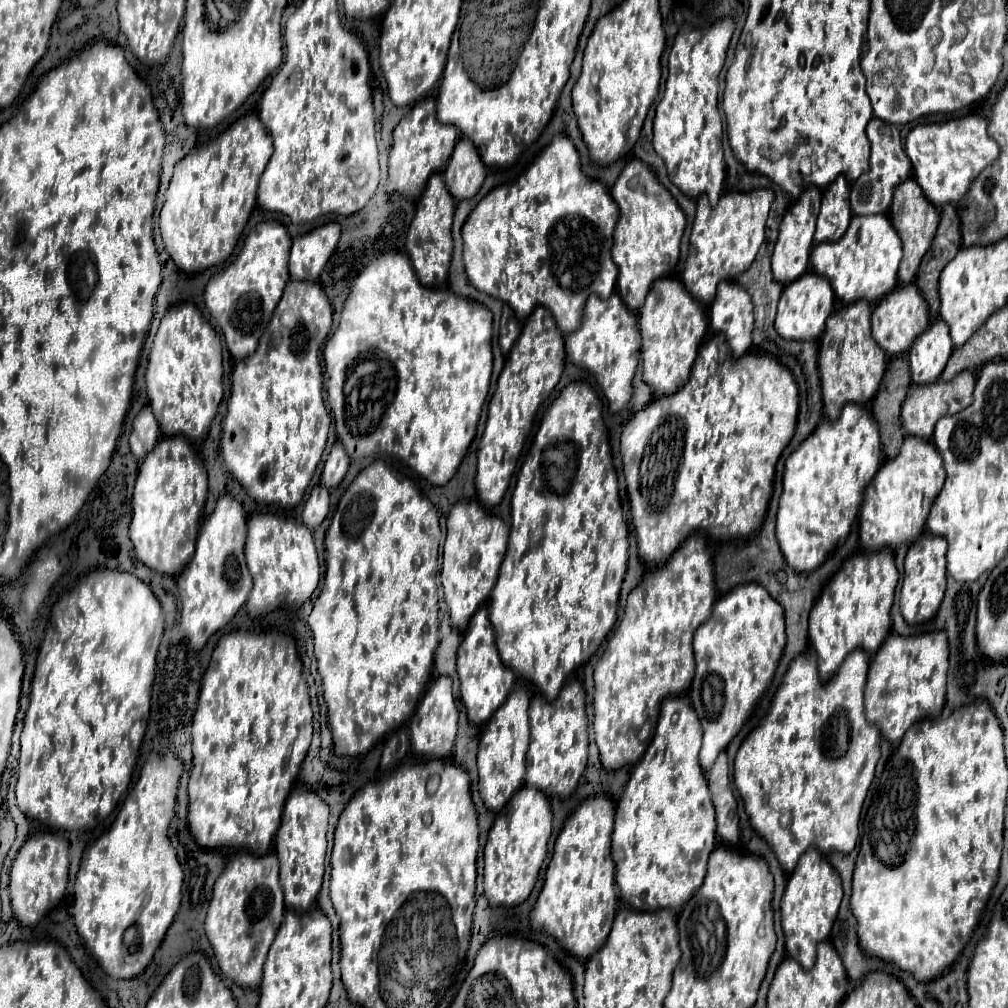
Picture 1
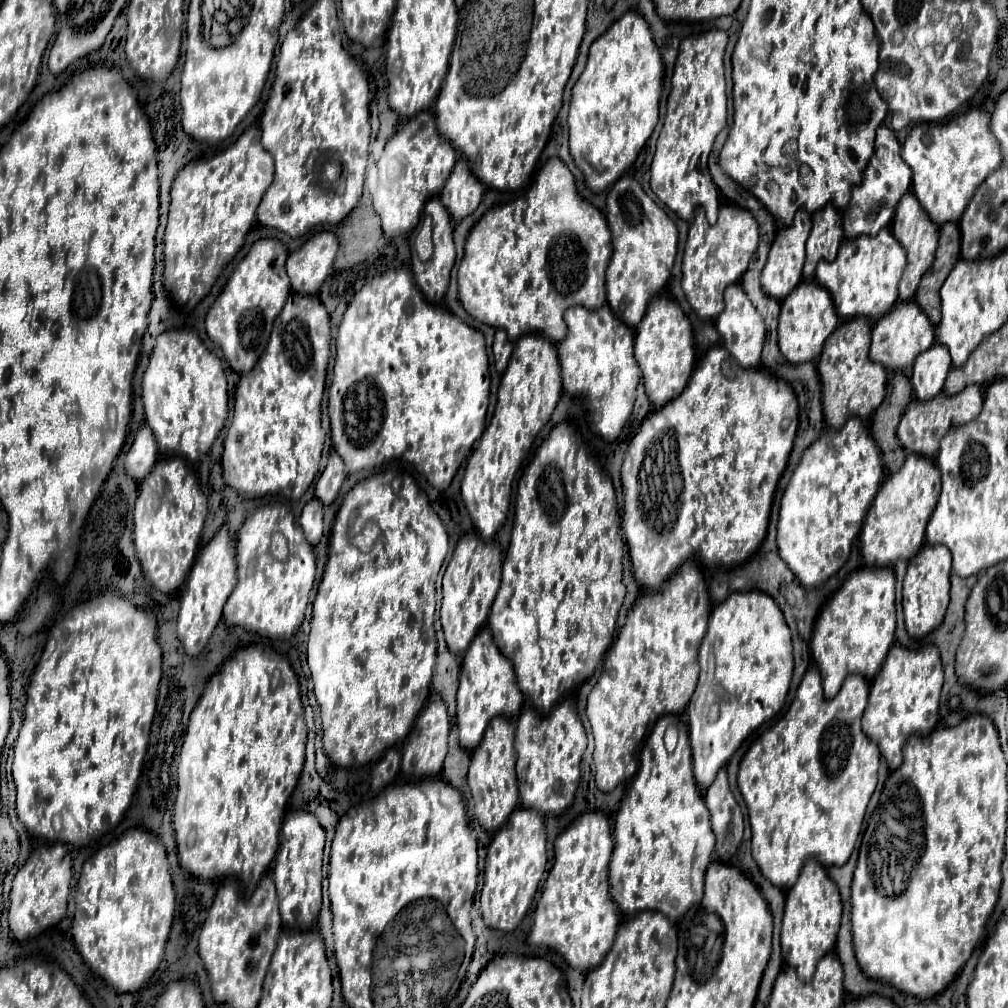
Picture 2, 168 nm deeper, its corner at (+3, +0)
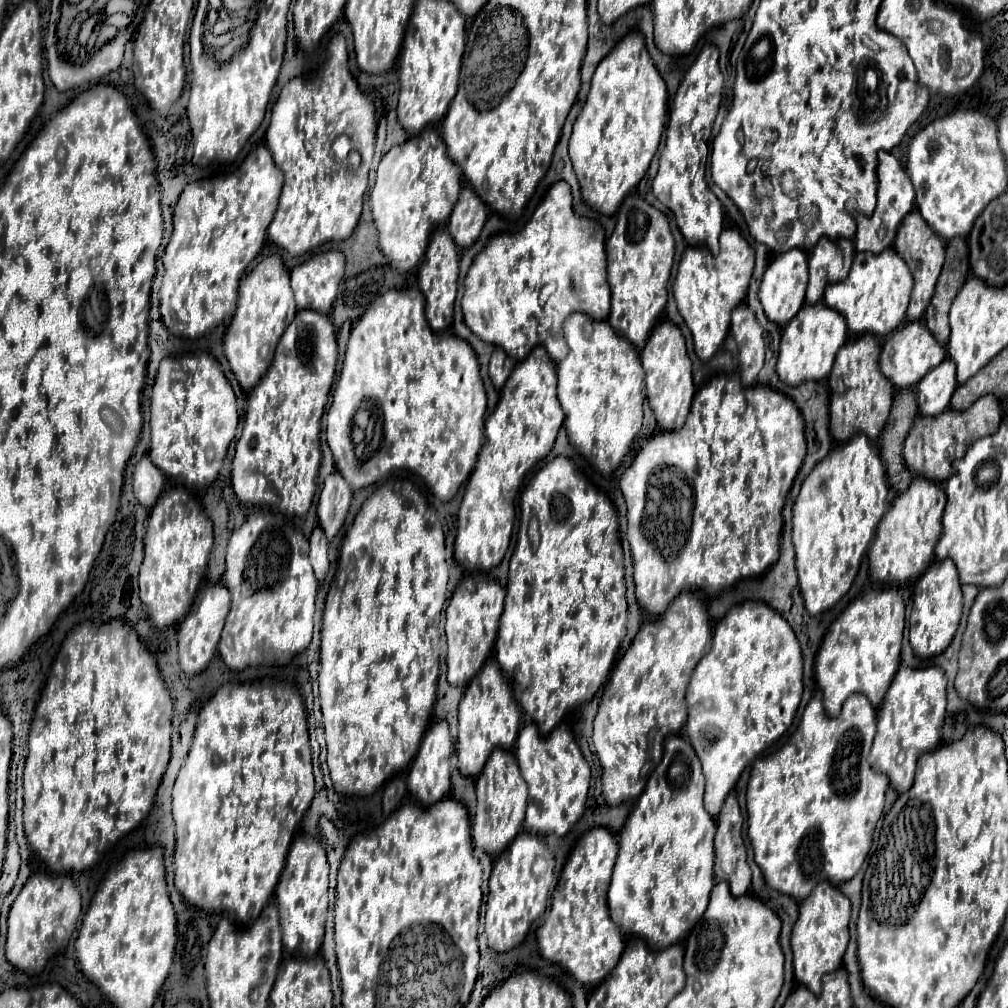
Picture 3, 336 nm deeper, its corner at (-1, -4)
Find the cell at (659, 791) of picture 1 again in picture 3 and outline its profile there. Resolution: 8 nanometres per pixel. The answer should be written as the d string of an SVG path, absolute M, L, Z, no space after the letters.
M673 735L665 741L663 759L651 773L645 791L641 793L625 827L619 833L619 857L613 869L607 907L613 923L617 923L625 935L645 939L653 951L661 951L679 943L679 939L683 939L693 929L693 925L703 917L709 903L709 893L715 885L715 821L703 807L703 795L705 775L701 775L701 763L691 743L685 737Z

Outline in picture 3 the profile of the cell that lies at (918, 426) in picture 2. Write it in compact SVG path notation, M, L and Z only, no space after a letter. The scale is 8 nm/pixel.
M985 395L985 397L977 399L965 411L947 409L945 413L941 413L933 419L919 415L905 441L905 449L903 449L905 463L907 463L909 471L913 471L913 475L925 477L935 483L943 483L945 479L949 479L949 475L953 475L953 461L961 459L961 455L965 455L969 443L973 443L973 439L981 439L989 433L993 435L993 431L999 429L1001 421L1003 421L1003 407L1001 407L1001 401L993 395Z

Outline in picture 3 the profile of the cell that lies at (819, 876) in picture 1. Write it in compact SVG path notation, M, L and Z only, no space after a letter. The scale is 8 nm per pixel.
M819 883L809 899L799 905L799 919L791 933L795 977L813 995L821 995L821 977L841 967L843 953L849 945L851 903L829 883Z

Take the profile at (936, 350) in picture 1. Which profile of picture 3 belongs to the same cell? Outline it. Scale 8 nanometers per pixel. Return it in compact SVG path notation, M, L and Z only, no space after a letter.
M947 357L939 367L929 371L917 385L917 399L921 415L941 415L949 407L951 395L957 389L955 363Z

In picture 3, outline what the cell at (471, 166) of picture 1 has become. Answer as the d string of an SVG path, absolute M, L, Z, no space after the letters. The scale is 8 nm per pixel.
M465 185L461 191L461 199L457 201L457 207L453 209L453 215L447 223L447 231L459 249L471 247L481 237L487 213L489 211L485 203L481 203L471 187Z

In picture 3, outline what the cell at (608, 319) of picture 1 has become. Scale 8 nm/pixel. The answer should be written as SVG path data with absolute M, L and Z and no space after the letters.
M573 313L563 323L569 353L557 363L557 395L565 411L565 431L571 445L597 471L611 475L635 441L643 421L643 367L639 351L609 327L585 313Z

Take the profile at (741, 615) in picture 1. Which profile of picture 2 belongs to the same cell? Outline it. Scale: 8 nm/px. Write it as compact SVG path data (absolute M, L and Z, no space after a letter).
M757 589L731 593L713 609L697 661L701 673L687 715L695 781L705 789L747 735L785 705L793 673L793 647L775 599Z

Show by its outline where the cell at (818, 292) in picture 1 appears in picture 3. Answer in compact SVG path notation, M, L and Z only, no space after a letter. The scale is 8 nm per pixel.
M823 301L817 305L803 305L803 309L783 329L781 349L779 349L779 359L777 359L777 373L781 381L797 387L807 381L827 379L835 363L837 351L845 345L847 337L849 337L849 331L847 331L845 319L837 311L825 307Z

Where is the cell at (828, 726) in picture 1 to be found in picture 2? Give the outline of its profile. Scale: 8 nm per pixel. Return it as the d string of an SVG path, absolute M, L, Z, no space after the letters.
M811 665L787 713L747 749L739 763L737 785L749 811L749 823L753 831L753 859L765 879L781 889L793 887L807 857L815 857L821 865L831 867L845 865L853 853L869 797L877 785L881 757L877 745L861 731L861 715L865 711L867 697L867 679L861 675L847 675L839 693L833 699L827 699L824 697L819 670Z

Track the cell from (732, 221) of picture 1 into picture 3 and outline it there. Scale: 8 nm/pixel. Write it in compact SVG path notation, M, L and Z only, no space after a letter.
M725 229L719 237L719 247L717 257L709 255L703 247L687 247L673 283L677 311L693 333L695 353L701 361L709 361L727 337L731 311L743 303L755 265L755 251L737 229Z

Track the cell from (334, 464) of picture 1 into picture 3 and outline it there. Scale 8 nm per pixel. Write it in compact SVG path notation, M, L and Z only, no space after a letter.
M337 471L331 473L323 481L319 503L317 503L317 517L319 517L321 529L325 531L329 541L343 527L351 501L353 501L353 493L351 493L351 487L347 485L347 481Z

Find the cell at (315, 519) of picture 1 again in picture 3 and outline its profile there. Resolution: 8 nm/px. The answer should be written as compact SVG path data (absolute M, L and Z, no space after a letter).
M315 527L311 533L311 551L309 551L309 559L315 571L315 577L319 581L319 585L325 581L327 571L329 571L329 557L327 557L327 539L321 527Z

